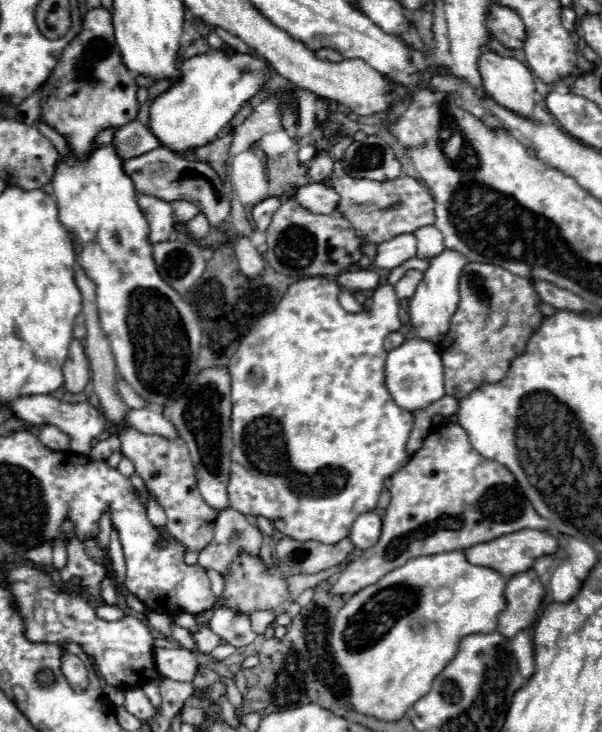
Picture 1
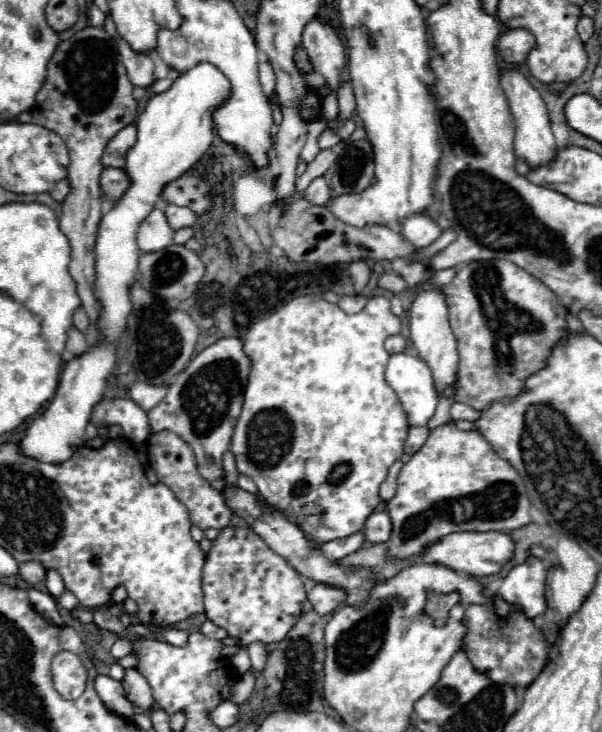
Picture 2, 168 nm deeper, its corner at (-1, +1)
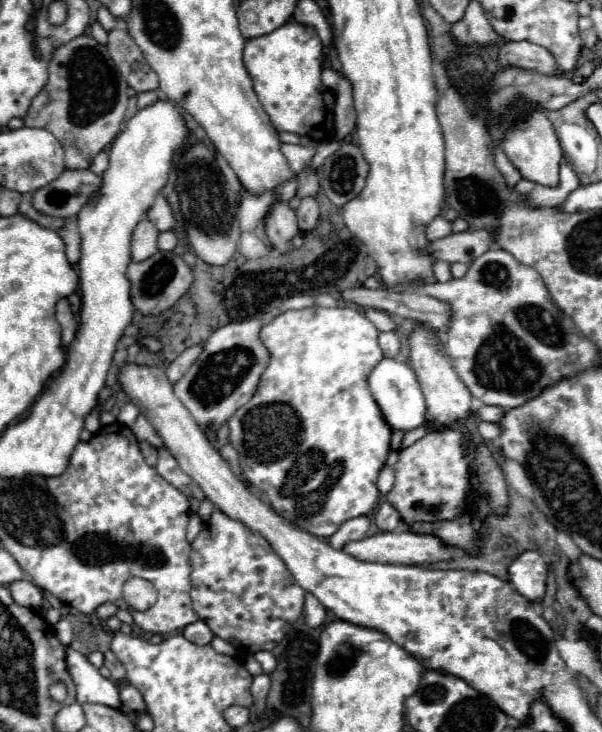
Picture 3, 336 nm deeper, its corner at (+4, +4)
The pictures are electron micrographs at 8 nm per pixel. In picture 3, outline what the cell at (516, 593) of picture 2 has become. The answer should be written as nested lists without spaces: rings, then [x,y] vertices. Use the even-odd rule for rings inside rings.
[[[528,550],[524,554],[520,554],[508,568],[510,574],[510,582],[512,586],[526,596],[530,602],[538,602],[544,596],[546,590],[546,574],[548,574],[548,566],[542,558],[542,554]]]

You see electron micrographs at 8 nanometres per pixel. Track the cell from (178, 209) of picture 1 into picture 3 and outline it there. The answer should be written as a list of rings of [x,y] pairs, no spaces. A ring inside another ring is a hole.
[[[162,194],[156,196],[154,204],[148,208],[146,212],[146,218],[156,226],[158,232],[164,232],[164,230],[172,230],[176,220],[172,216],[172,210],[170,210],[170,204],[166,202],[166,198]]]

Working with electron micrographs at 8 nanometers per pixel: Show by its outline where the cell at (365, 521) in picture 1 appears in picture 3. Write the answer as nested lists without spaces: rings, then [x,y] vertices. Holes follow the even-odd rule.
[[[382,502],[382,504],[378,506],[376,514],[374,514],[374,522],[378,524],[380,530],[392,532],[392,530],[396,530],[398,524],[400,524],[400,514],[398,514],[398,510],[396,510],[392,504]]]

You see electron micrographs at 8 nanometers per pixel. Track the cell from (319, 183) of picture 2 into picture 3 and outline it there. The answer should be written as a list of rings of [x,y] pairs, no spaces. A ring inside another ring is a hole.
[[[302,198],[296,210],[296,218],[298,218],[298,228],[302,234],[312,232],[318,224],[318,202],[314,198]]]

